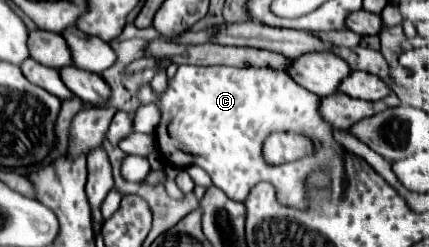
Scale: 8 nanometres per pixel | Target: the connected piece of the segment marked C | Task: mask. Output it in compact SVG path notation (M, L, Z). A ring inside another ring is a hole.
M182 64L178 66L178 72L174 78L168 80L168 88L162 94L156 94L150 84L142 84L138 88L138 100L140 104L156 104L160 110L160 124L156 128L156 145L166 164L176 168L186 166L200 166L204 168L214 186L218 186L230 200L244 202L250 194L250 190L256 186L256 182L270 182L276 188L276 198L282 206L294 208L294 210L308 210L310 208L310 196L308 196L308 176L312 172L326 172L326 176L332 180L334 186L340 190L348 186L348 170L346 170L346 158L354 156L348 152L336 138L334 130L326 120L322 120L320 114L320 98L312 94L310 90L298 86L286 72L278 70L266 70L266 68L232 68L232 66L194 66L194 64ZM286 130L286 132L302 132L312 138L322 140L322 150L316 152L312 158L306 156L298 162L282 164L276 168L270 168L262 160L262 142L270 132Z

